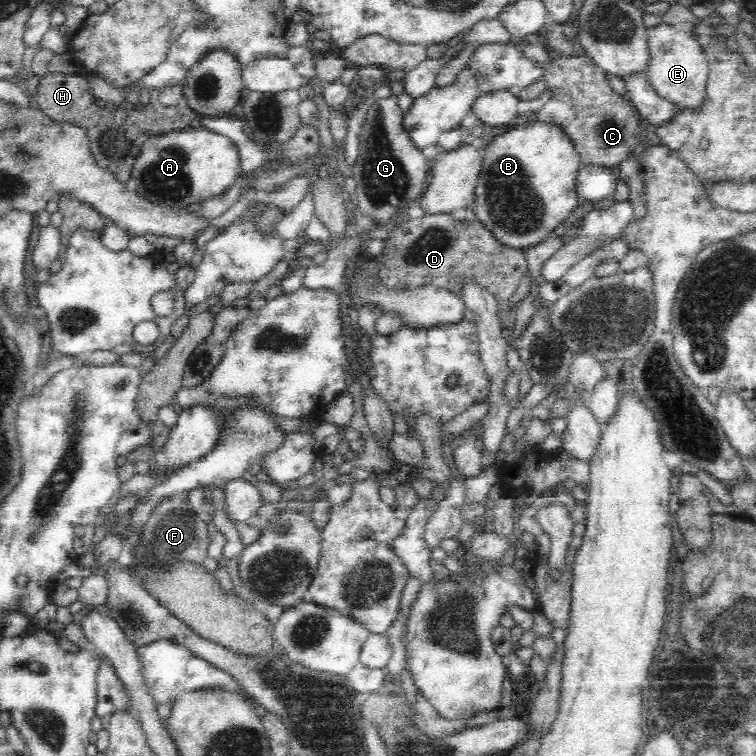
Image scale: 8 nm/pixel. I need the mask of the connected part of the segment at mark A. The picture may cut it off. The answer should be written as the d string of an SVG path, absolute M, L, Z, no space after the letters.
M180 130L144 141L132 170L132 178L125 188L134 190L139 198L144 198L153 204L184 209L193 203L205 202L207 199L223 194L232 183L241 178L241 173L238 151L230 139L211 130L194 130L194 132Z

